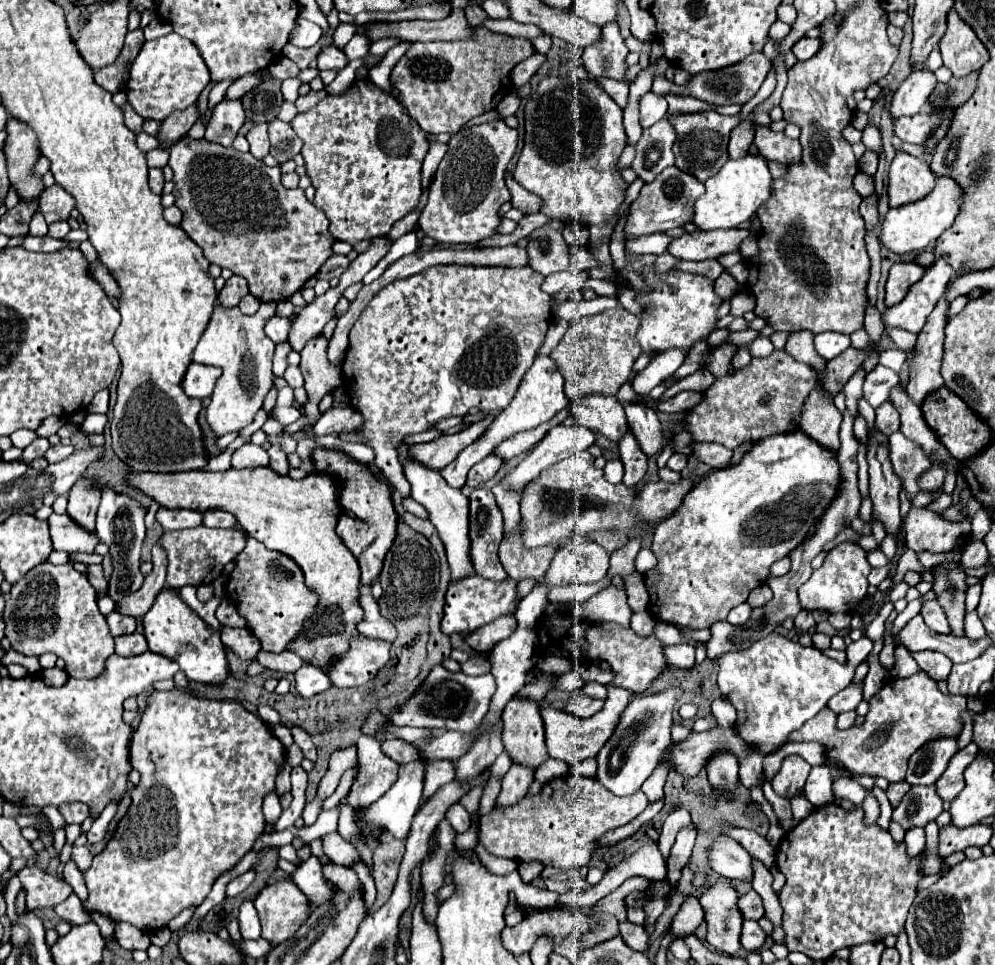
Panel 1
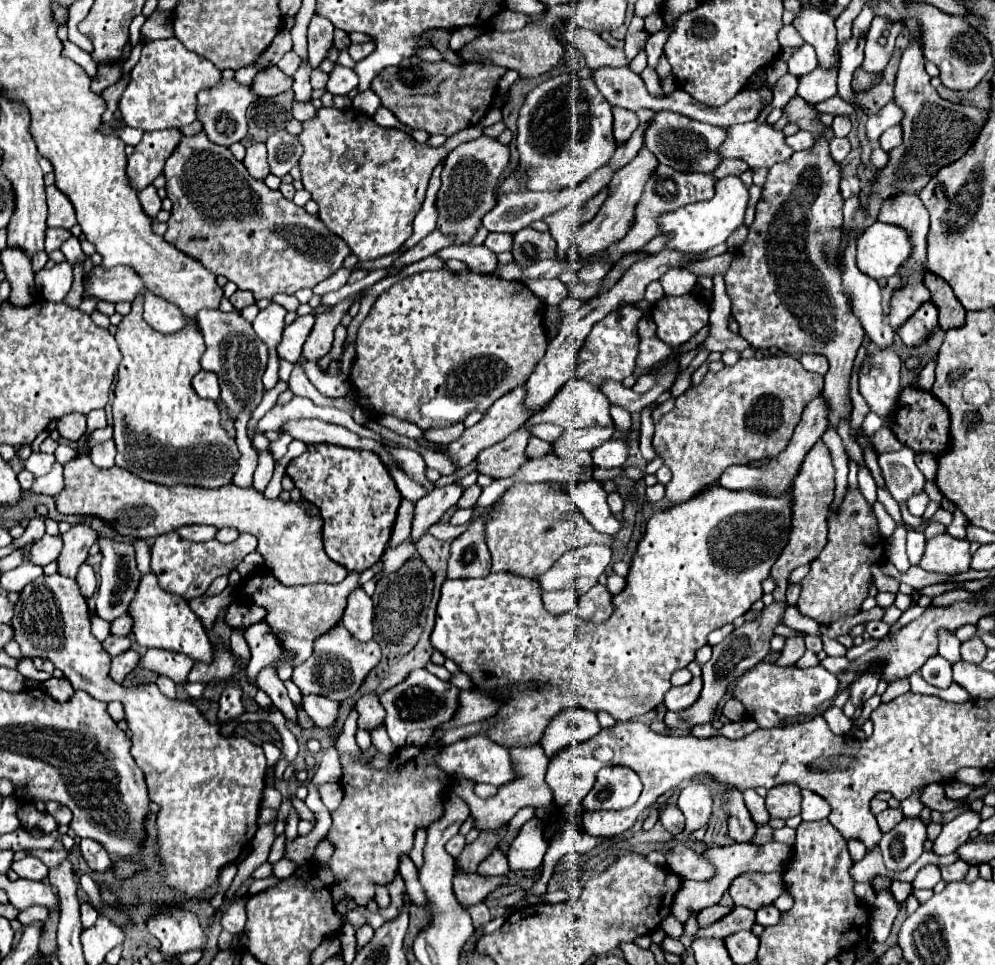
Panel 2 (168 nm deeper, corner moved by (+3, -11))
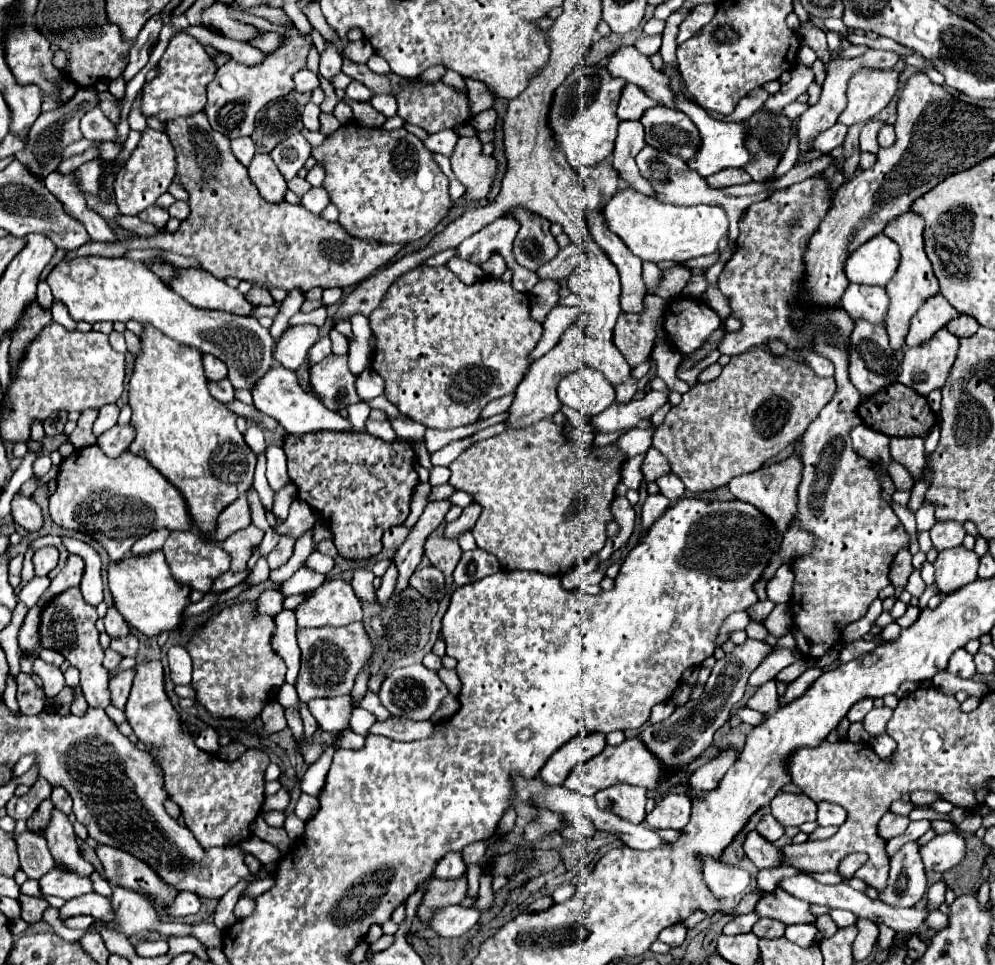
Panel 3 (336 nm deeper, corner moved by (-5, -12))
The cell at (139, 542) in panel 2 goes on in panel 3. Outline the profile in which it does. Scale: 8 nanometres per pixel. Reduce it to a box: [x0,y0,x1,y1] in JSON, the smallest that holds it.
[132,529,170,557]

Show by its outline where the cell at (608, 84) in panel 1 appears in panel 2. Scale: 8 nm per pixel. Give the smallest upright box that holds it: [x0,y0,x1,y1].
[614,108,638,144]

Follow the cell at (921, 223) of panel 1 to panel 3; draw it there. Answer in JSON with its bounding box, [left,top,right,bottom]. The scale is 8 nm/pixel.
[844,233,900,287]

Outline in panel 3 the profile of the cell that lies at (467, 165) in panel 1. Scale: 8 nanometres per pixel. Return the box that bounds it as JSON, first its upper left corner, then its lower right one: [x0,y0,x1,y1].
[450,137,498,203]

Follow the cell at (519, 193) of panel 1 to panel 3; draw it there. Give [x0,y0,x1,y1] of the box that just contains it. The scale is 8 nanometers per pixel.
[530,280,558,321]

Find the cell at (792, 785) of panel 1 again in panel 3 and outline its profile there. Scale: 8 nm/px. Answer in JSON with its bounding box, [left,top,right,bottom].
[770,793,816,825]

